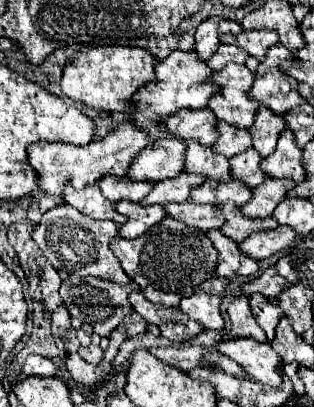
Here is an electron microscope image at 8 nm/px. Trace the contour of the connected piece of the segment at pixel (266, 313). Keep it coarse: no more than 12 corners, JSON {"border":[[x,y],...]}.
{"border":[[251,294],[253,316],[271,342],[283,312],[263,294]]}

